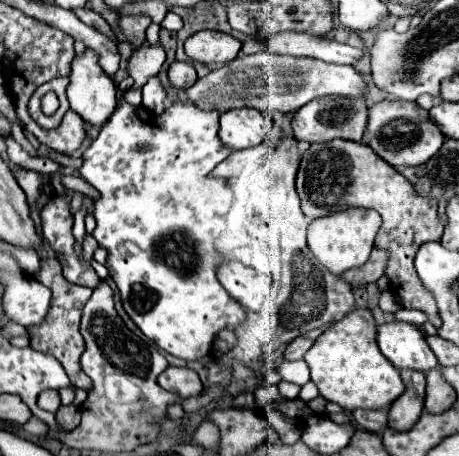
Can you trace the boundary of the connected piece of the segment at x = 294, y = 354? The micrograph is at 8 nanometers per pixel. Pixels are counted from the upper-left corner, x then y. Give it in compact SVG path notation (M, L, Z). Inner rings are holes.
M296 337L288 347L286 347L286 351L284 351L284 359L286 361L298 361L298 359L302 359L304 357L304 353L312 347L312 339L308 339L308 337Z

